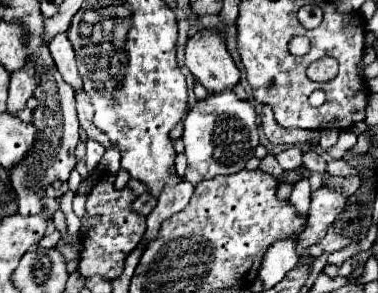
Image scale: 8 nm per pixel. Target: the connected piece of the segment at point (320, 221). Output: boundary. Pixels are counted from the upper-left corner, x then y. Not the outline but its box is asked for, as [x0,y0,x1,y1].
[299,188,347,246]

